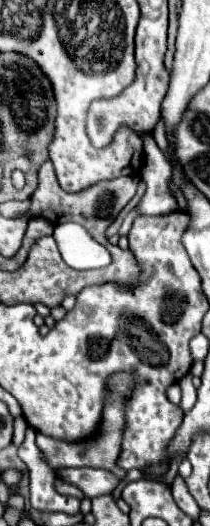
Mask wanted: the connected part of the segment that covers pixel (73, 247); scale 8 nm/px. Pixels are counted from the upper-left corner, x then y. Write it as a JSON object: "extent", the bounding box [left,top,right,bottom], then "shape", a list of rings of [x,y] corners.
{"extent":[53,223,111,269],"shape":[[[77,223],[55,225],[53,237],[63,260],[73,269],[102,268],[111,263],[109,251]]]}

